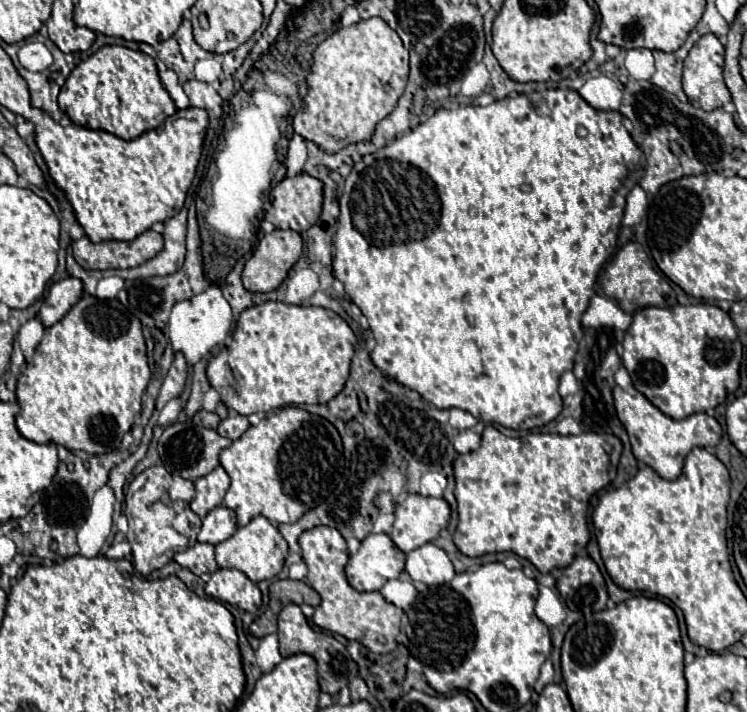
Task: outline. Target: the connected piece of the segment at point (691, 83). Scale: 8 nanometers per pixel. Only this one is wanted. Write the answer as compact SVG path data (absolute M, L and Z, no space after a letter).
M703 35L693 49L689 51L687 59L685 59L685 67L683 67L683 91L689 97L689 101L693 105L699 105L705 111L711 109L719 109L723 107L727 101L731 101L729 89L723 81L723 55L725 49L721 45L721 41L715 35Z

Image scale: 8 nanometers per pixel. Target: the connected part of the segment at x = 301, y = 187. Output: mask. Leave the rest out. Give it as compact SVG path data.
M307 173L285 177L271 189L271 203L265 219L277 229L307 231L321 215L323 183Z

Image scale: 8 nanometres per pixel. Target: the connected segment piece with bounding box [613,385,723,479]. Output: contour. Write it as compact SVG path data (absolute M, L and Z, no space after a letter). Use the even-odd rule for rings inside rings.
M629 385L625 389L615 387L613 397L615 397L617 417L629 433L633 455L639 461L643 461L645 465L653 467L663 479L677 479L683 473L683 461L693 447L715 447L723 437L723 429L715 417L711 417L707 413L695 413L695 415L689 415L687 419L675 421L675 419L667 417L665 413L661 413L633 385Z

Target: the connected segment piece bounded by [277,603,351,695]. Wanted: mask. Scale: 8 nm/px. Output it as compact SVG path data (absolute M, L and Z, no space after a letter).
M291 603L291 605L281 609L281 613L279 613L279 633L277 634L279 650L283 657L295 655L295 653L307 653L307 655L315 657L317 667L319 667L319 677L323 679L323 681L319 681L321 691L325 691L329 695L337 695L339 689L343 689L349 683L349 661L351 661L351 657L349 657L345 645L339 643L335 637L313 631L313 627L305 619L299 605Z

